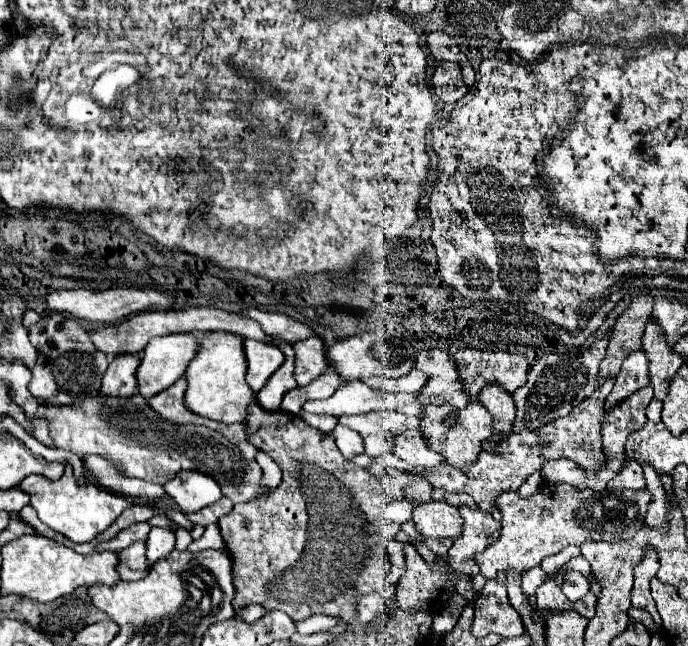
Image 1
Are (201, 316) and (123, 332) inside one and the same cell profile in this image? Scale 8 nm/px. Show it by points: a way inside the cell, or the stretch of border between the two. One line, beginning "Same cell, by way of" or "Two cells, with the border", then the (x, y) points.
Same cell, by way of (161, 321)

